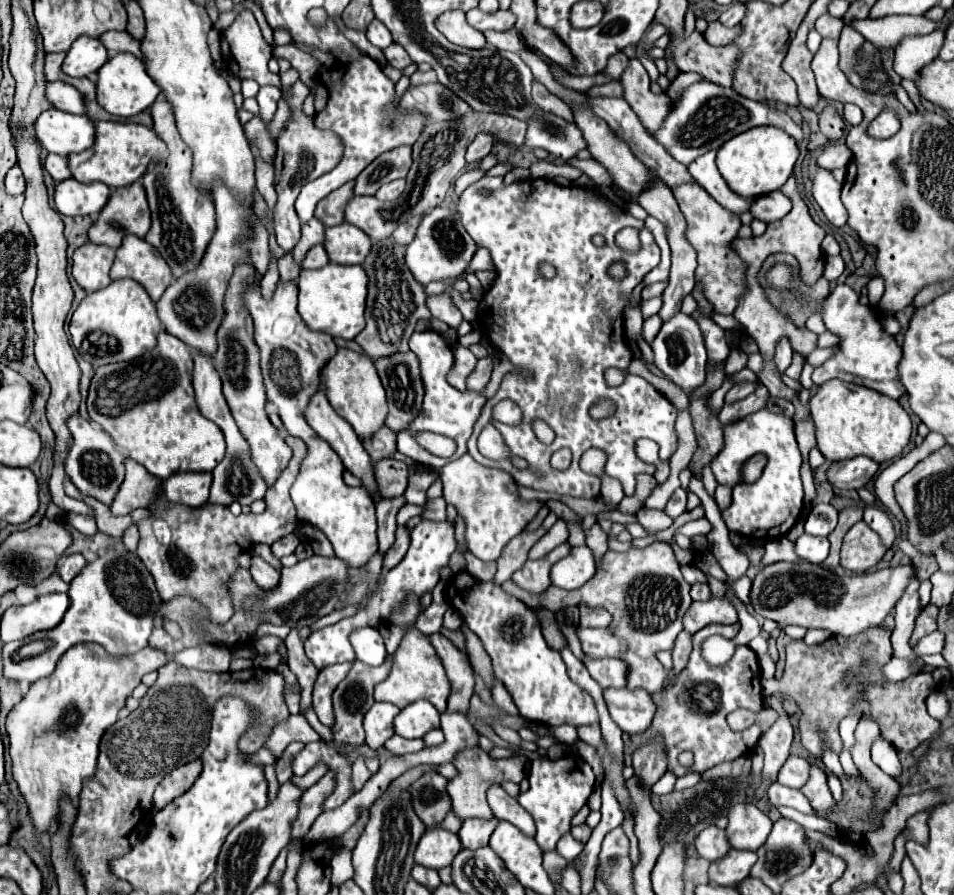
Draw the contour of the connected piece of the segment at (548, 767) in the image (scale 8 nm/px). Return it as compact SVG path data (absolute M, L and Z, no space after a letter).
M562 757L558 761L534 759L530 763L528 781L530 781L530 789L518 795L518 803L536 821L538 845L542 847L542 851L550 851L556 847L556 841L570 831L570 819L588 803L594 791L594 773L592 767L586 765L580 757Z

